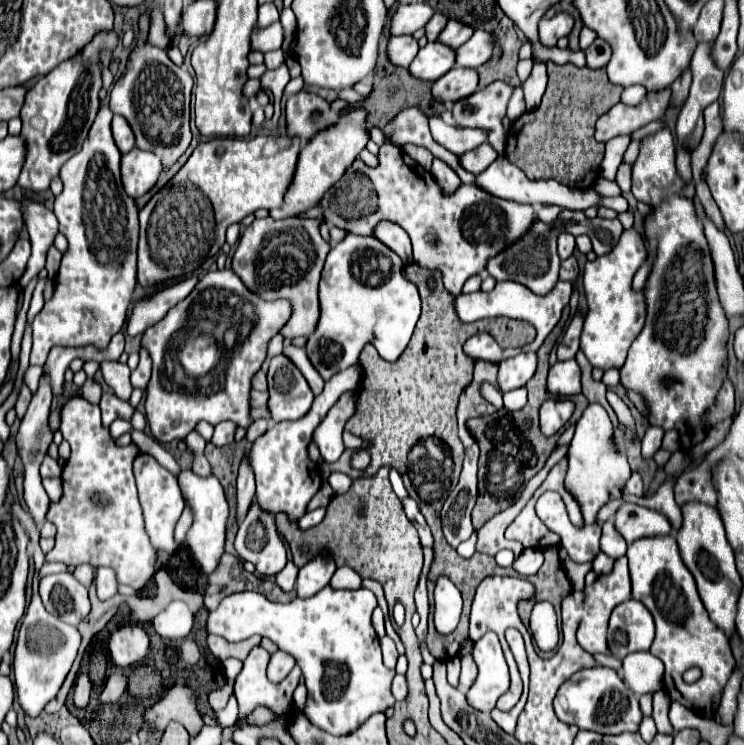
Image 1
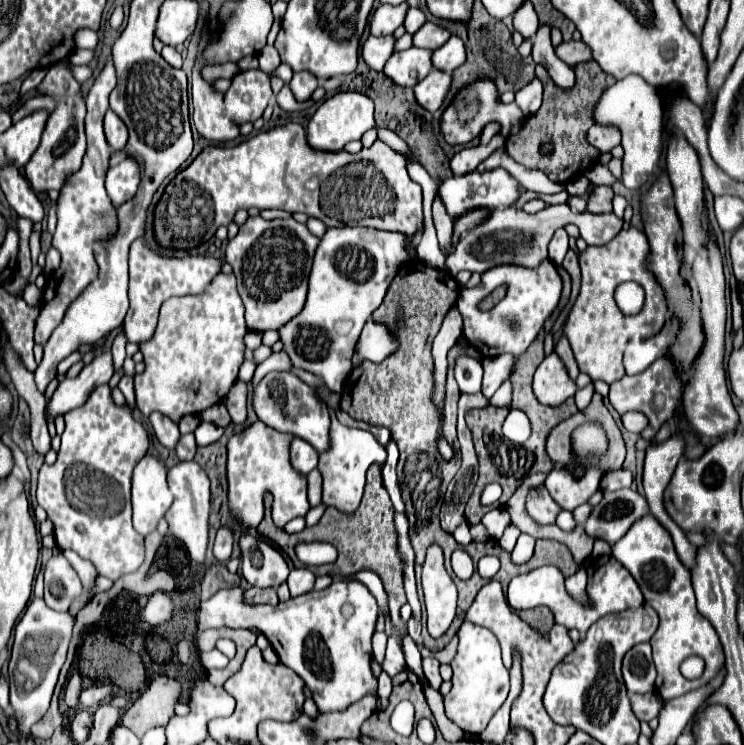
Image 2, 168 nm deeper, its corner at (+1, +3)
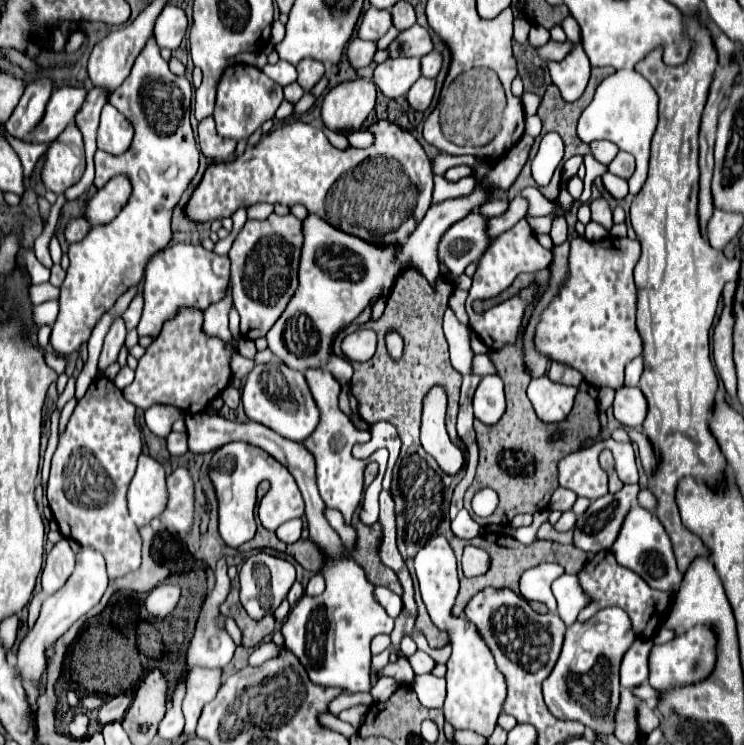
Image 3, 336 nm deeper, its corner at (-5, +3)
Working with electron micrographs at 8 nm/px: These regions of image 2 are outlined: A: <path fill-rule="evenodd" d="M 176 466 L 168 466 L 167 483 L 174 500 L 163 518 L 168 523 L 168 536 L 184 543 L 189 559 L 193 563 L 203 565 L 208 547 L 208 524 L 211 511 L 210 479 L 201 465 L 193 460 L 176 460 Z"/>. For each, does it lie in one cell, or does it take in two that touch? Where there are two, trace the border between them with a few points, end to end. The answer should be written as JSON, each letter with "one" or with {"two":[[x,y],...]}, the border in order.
{"A":"one"}

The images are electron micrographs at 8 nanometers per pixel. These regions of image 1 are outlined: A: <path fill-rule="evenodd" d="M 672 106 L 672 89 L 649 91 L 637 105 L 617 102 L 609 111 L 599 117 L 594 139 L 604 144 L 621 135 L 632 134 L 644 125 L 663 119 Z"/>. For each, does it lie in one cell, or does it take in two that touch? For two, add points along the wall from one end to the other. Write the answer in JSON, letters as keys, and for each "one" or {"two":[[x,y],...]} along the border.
{"A":"one"}

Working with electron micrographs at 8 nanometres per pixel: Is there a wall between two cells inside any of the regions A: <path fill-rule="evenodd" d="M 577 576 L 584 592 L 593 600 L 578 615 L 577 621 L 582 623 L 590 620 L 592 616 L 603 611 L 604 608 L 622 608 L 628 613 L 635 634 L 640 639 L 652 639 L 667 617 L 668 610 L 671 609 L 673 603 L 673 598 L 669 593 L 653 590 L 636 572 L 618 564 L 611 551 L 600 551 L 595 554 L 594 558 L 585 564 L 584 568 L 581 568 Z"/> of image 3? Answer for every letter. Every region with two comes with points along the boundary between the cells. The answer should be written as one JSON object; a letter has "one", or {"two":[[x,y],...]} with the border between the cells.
{"A":"one"}

